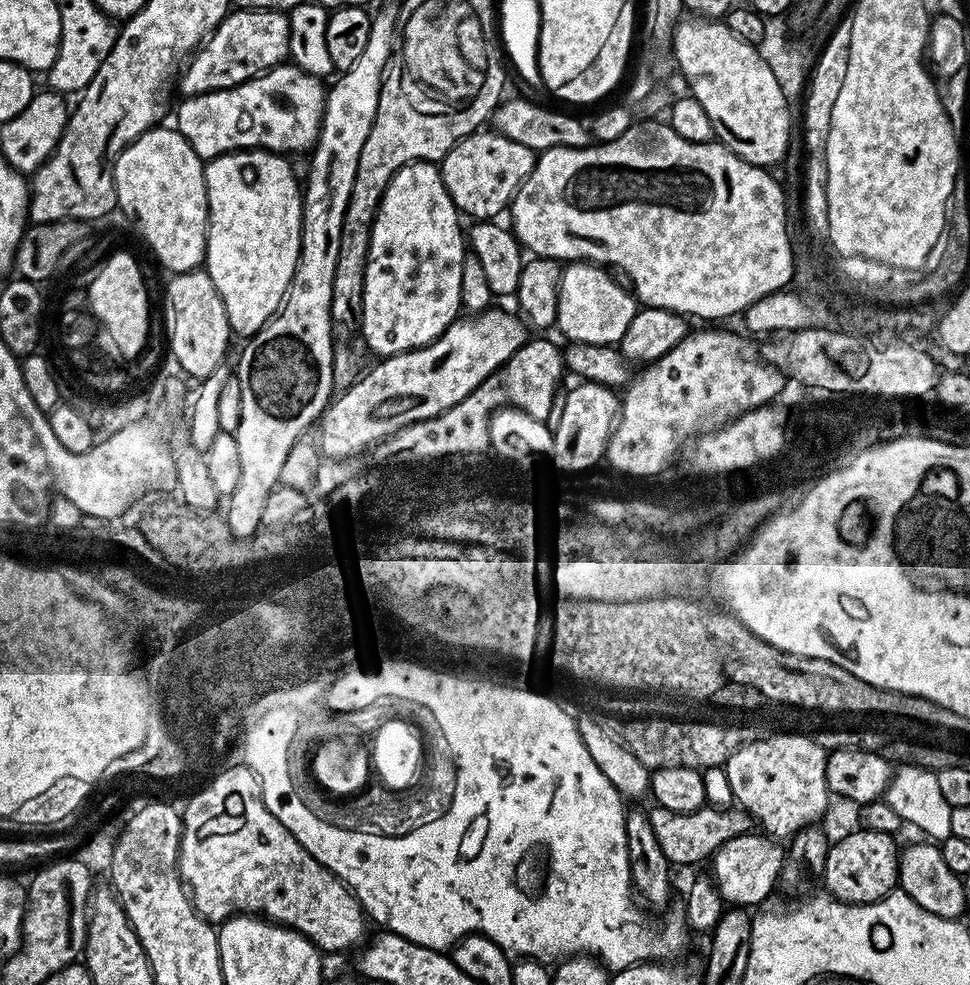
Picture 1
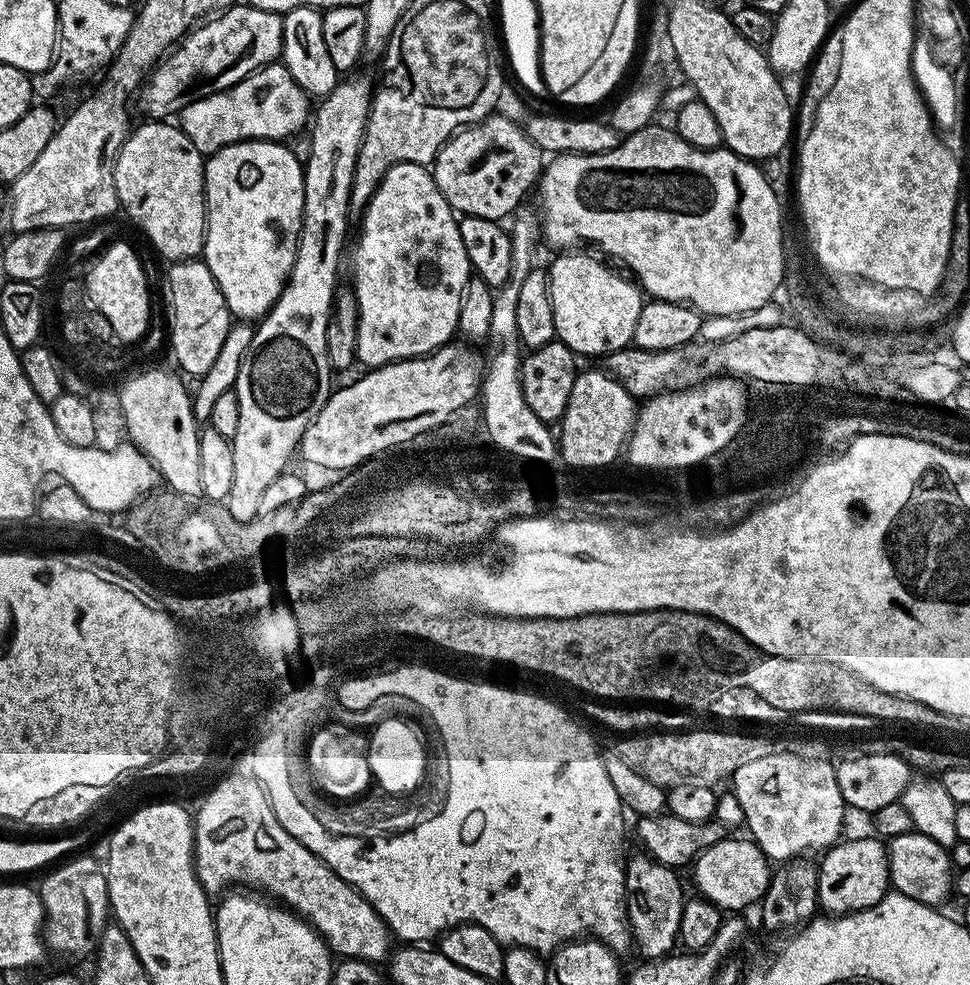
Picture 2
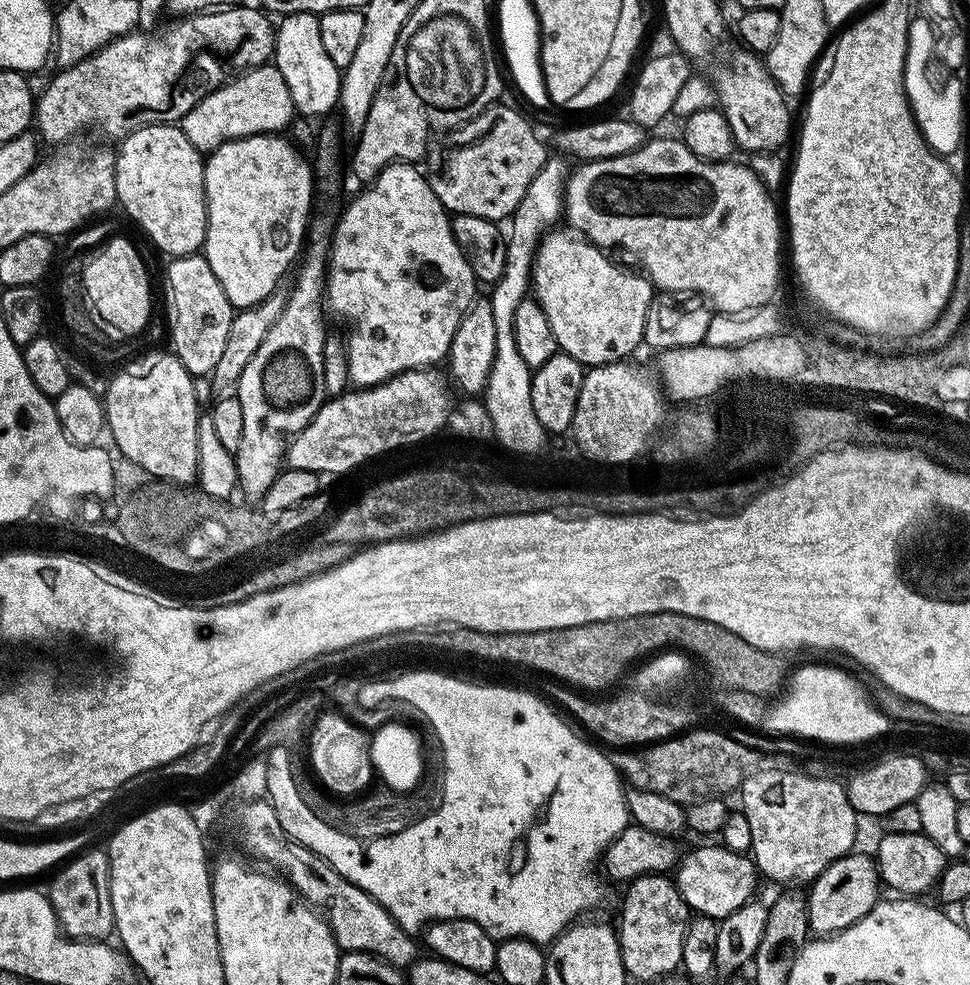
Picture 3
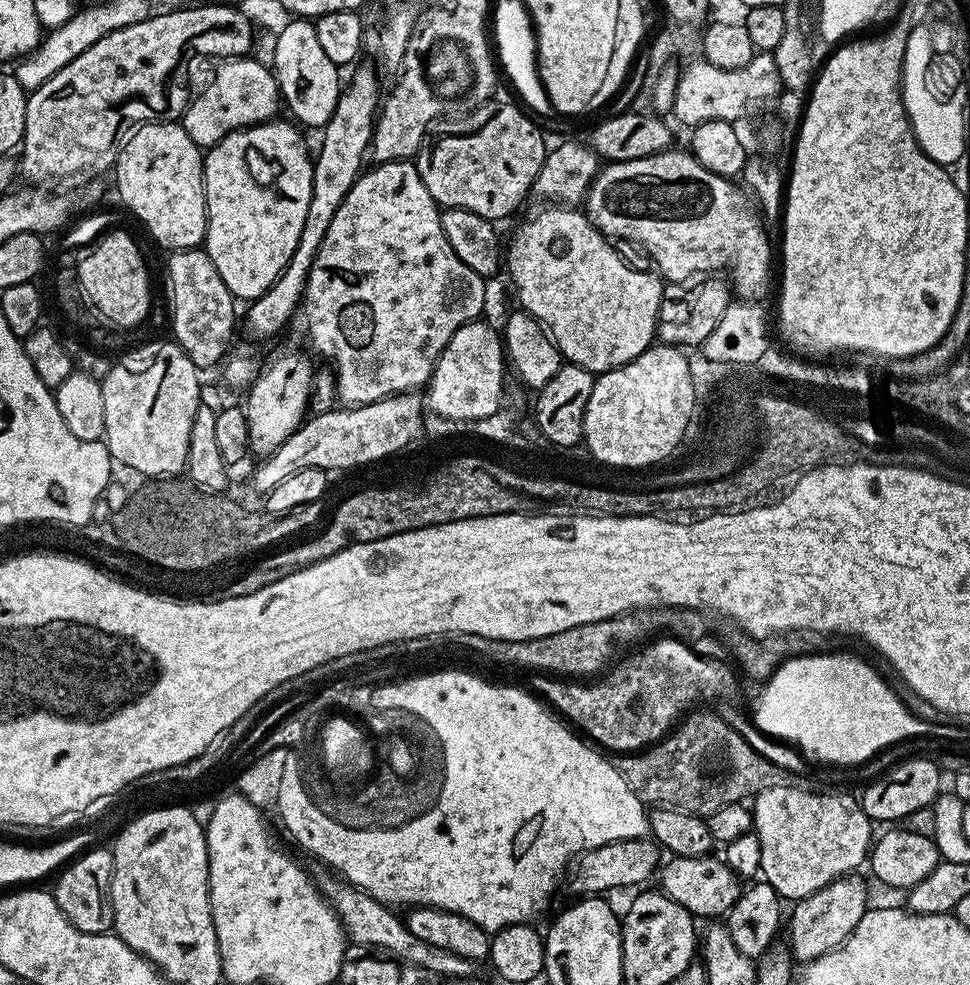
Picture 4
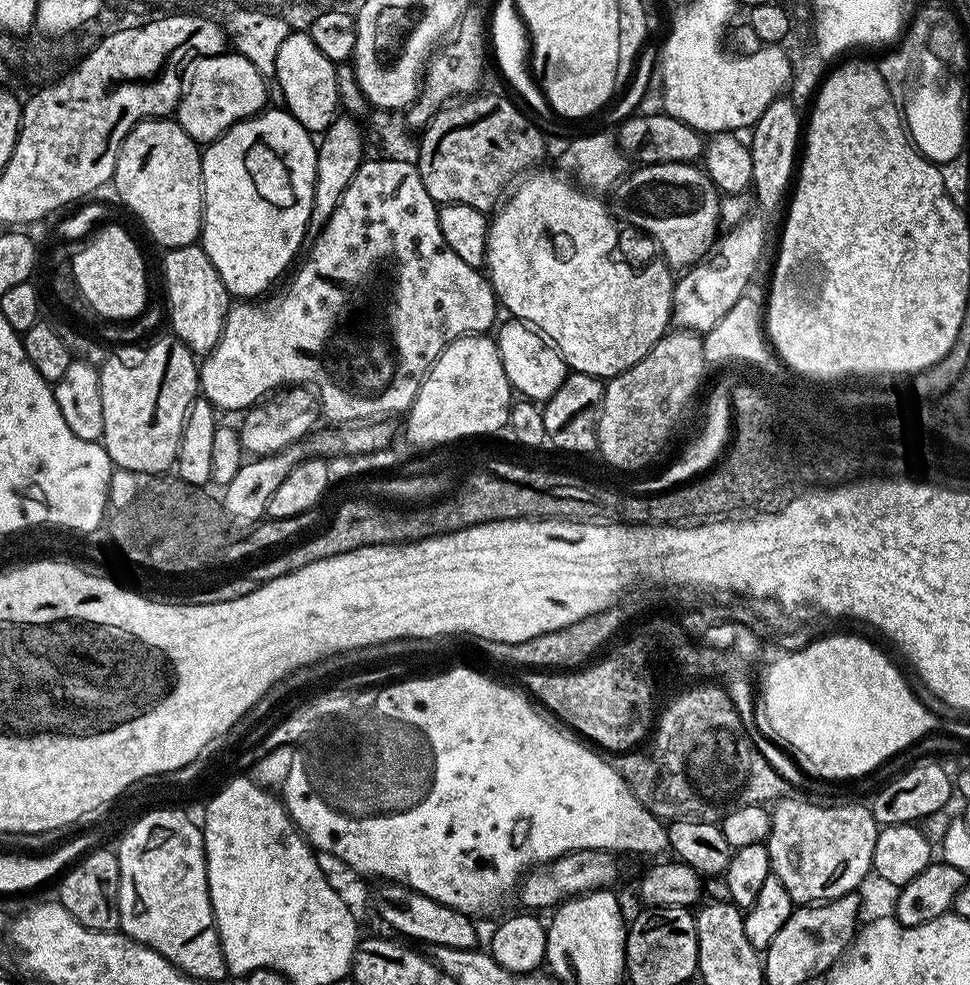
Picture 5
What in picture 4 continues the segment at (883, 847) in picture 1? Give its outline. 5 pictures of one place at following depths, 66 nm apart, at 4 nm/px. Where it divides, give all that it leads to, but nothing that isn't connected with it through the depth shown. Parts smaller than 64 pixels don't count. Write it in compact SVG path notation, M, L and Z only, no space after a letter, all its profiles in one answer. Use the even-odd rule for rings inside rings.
M860 874L839 876L834 882L830 882L822 890L810 894L806 899L799 901L792 912L792 921L787 921L787 943L791 953L797 961L811 962L819 956L833 952L847 940L848 936L862 922L865 912L870 907L868 901L868 888Z

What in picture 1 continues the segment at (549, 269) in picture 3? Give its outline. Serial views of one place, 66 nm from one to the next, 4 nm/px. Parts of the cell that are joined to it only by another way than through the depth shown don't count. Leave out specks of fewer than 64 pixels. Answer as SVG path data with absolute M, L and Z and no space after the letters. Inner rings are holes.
M572 262L561 271L555 327L560 328L565 341L616 346L622 334L626 334L626 326L630 326L637 314L638 301L627 287L624 289L614 277L607 274L612 275L591 262Z

